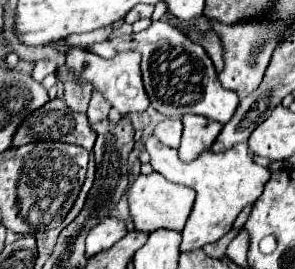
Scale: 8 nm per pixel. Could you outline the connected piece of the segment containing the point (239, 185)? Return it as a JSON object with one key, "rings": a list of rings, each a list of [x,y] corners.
{"rings":[[[156,136],[146,138],[146,150],[150,154],[150,164],[154,172],[166,176],[170,182],[184,184],[196,190],[196,202],[186,222],[186,228],[182,232],[182,246],[180,246],[182,252],[198,250],[204,244],[210,244],[222,238],[232,228],[236,216],[248,204],[254,204],[260,198],[266,182],[270,180],[270,170],[264,166],[258,166],[252,160],[252,154],[248,152],[246,142],[236,144],[234,148],[226,152],[218,152],[218,154],[212,150],[204,150],[192,162],[182,162],[178,158],[177,149],[160,144]]]}

